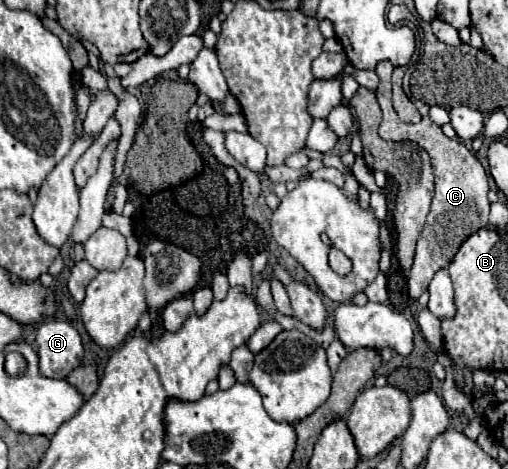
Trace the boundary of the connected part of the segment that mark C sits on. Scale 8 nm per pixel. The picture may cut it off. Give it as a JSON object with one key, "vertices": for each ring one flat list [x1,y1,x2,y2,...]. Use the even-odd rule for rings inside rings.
{"vertices":[[379,63,375,67,375,73,379,75,381,83,377,89,377,101,383,109,383,123,379,127,379,135,385,141,413,141,419,145,423,151,429,153,431,165,433,165,433,175,435,175,435,197,431,203,431,211,425,223,425,229,419,235,417,241,417,255,415,263,409,271,407,277,407,287,409,287,409,297,417,299,421,293,427,291,429,279,433,277,433,271,447,269,449,263,453,261,453,255,459,251,461,243,473,235,473,231,479,231,481,227,487,227,487,217,489,217,489,201,487,201,487,173,483,165,477,161,477,157,459,141,459,139,449,139,443,135,441,127,433,125,429,121,429,106,423,109,423,119,413,125,405,125,399,121,393,105,391,105,391,63]]}

